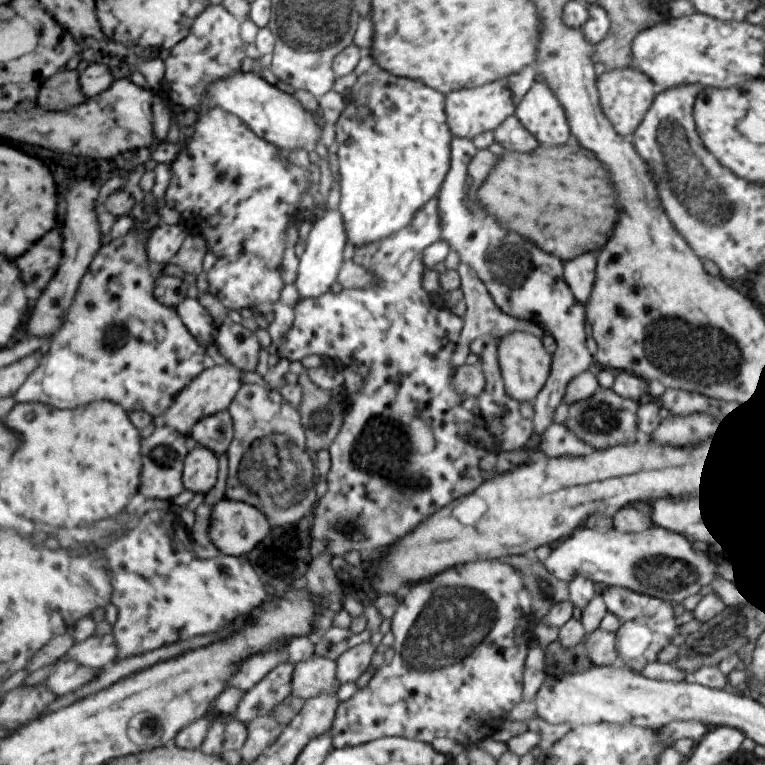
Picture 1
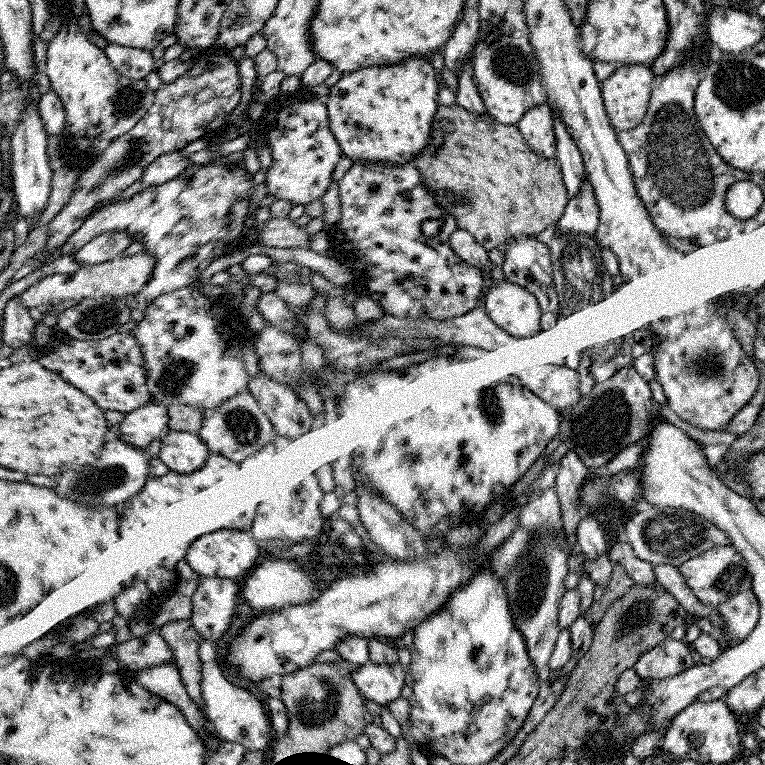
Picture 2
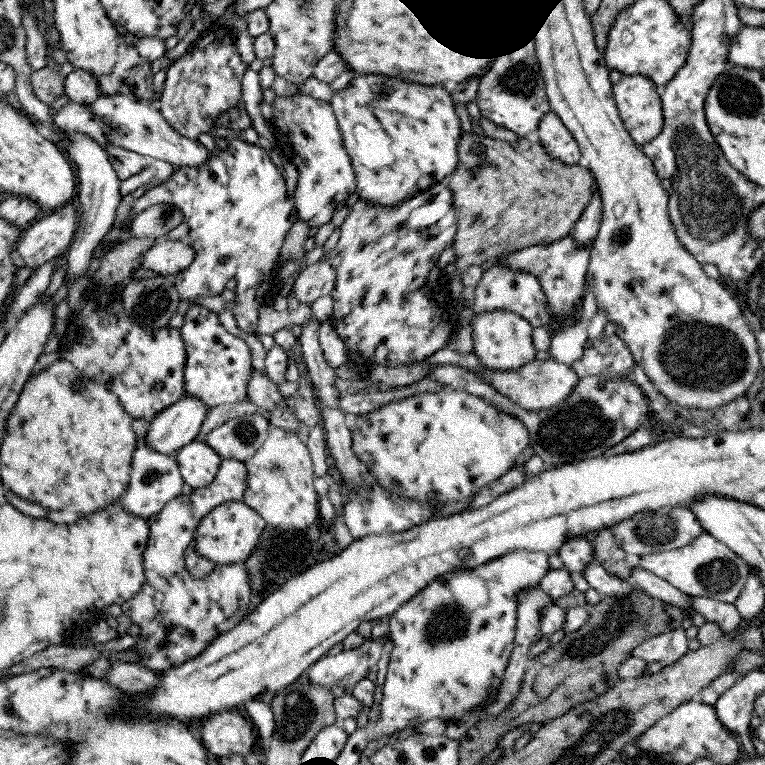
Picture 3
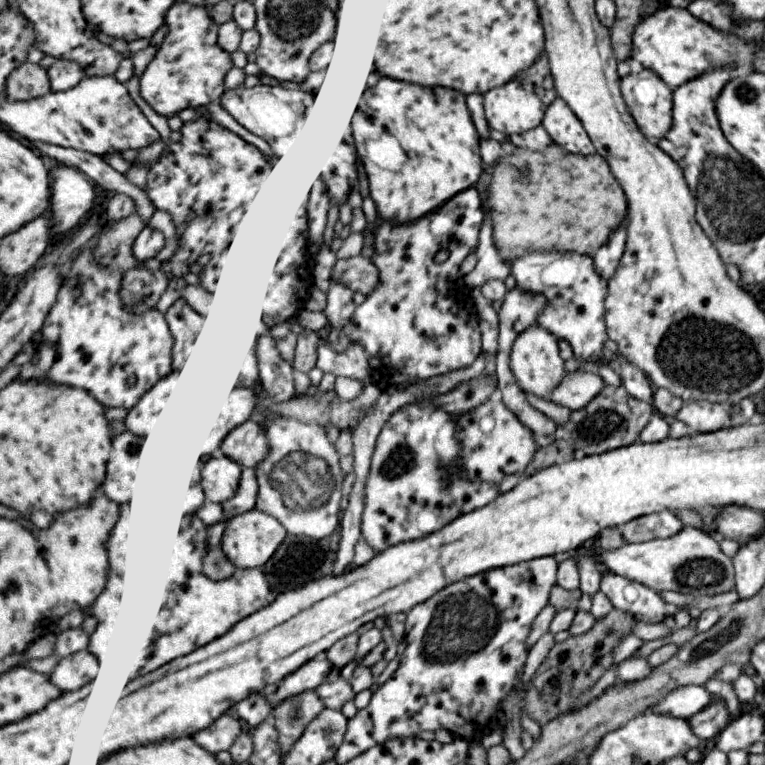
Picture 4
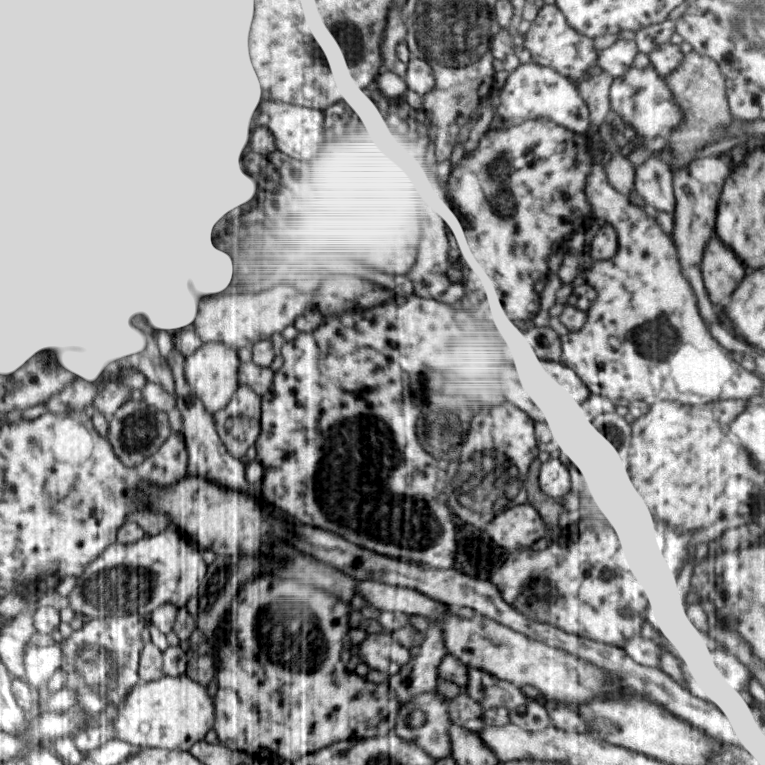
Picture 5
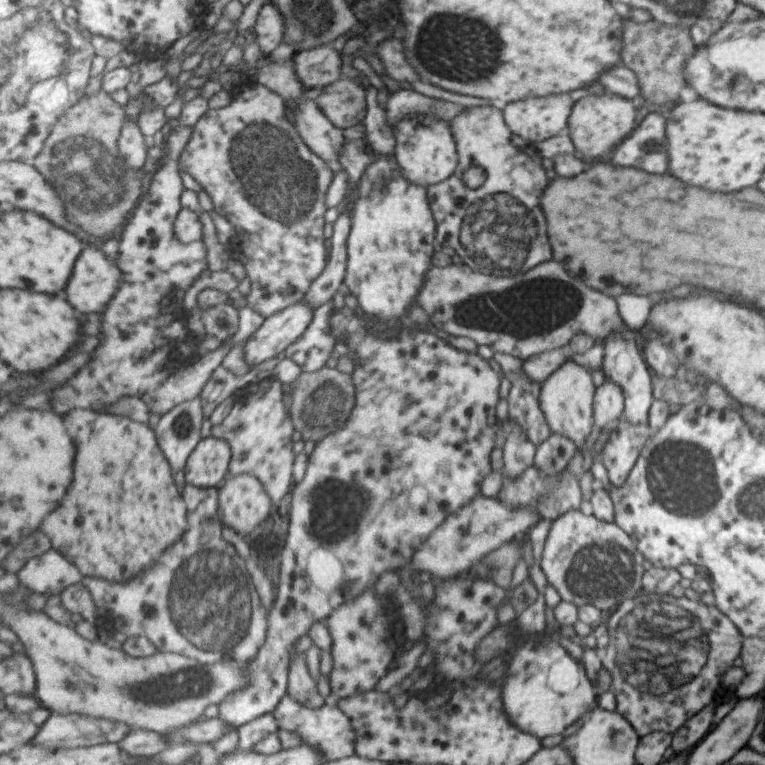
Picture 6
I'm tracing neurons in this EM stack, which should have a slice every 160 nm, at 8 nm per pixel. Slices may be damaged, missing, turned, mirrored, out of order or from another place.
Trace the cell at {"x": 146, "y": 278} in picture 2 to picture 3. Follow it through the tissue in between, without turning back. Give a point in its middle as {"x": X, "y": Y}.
{"x": 167, "y": 258}

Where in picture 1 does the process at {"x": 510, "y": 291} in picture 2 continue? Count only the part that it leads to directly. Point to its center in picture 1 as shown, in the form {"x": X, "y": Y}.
{"x": 526, "y": 363}

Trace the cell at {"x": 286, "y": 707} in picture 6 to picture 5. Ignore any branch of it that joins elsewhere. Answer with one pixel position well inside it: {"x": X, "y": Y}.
{"x": 431, "y": 736}

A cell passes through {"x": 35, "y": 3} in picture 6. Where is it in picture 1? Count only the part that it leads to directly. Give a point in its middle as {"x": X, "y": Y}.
{"x": 7, "y": 65}

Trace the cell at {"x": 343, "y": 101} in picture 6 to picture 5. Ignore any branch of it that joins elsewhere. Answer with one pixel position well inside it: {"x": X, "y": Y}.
{"x": 449, "y": 20}

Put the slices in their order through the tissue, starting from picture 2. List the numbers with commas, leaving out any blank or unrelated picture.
2, 3, 4, 1, 5, 6

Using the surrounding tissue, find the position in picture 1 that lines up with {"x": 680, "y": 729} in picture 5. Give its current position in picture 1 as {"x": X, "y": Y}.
{"x": 71, "y": 724}

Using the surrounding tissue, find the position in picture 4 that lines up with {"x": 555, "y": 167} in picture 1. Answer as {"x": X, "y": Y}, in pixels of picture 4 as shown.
{"x": 574, "y": 174}

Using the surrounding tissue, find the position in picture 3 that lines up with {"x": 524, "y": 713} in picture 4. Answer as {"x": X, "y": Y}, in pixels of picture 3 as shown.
{"x": 520, "y": 710}

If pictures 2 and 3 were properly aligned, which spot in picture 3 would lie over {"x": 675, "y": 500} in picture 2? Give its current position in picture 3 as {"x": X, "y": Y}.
{"x": 676, "y": 494}

